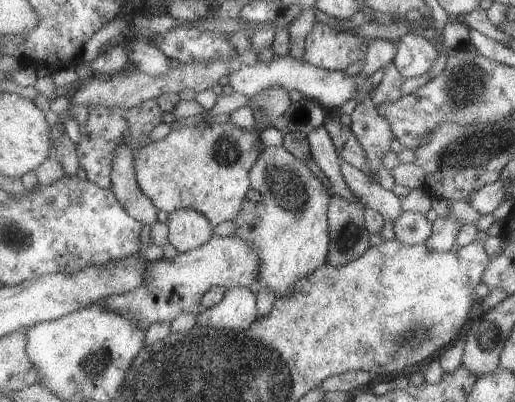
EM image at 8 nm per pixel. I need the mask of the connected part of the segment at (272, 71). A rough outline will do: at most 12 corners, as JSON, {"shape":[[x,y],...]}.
{"shape":[[292,55],[228,76],[249,98],[272,87],[301,92],[329,113],[374,92],[359,74]]}

